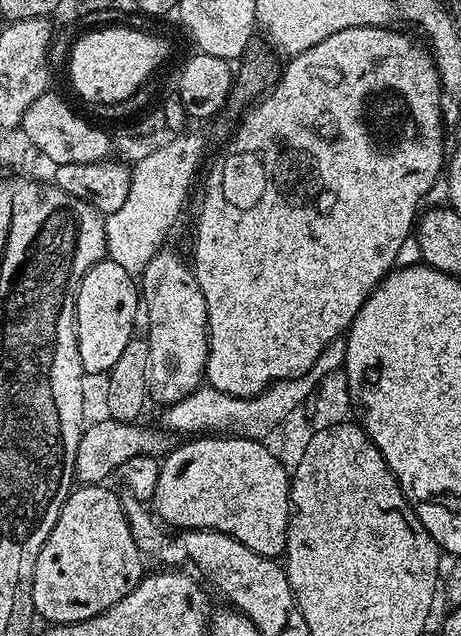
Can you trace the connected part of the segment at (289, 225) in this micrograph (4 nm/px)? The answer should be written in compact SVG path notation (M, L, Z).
M394 27L343 29L340 32L333 33L332 36L326 37L320 44L313 45L312 48L305 49L304 52L294 56L288 62L291 64L288 67L286 64L282 68L275 86L242 116L244 119L240 121L239 128L235 131L235 136L228 141L227 148L223 151L223 156L216 161L215 168L208 173L207 184L203 187L203 204L200 205L199 216L195 219L193 270L197 277L197 285L201 285L201 293L205 297L205 309L207 310L209 353L207 354L207 374L205 379L210 386L221 389L221 393L229 393L233 397L241 397L242 399L253 399L255 396L260 395L265 388L270 387L272 383L280 383L282 379L295 379L298 375L304 375L313 365L313 361L317 361L317 357L321 357L325 345L329 345L329 341L340 338L350 328L352 321L355 320L357 313L361 309L361 305L365 305L365 301L371 296L376 285L396 266L397 249L401 249L401 245L412 234L413 224L416 222L417 212L420 210L419 202L422 204L433 185L440 182L445 171L445 151L443 155L443 111L439 108L439 95L441 96L439 73L430 50L423 43L422 47L417 40L410 39L406 33L408 33L406 30Z

